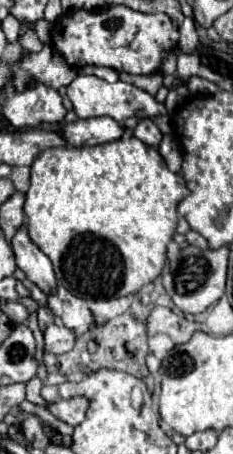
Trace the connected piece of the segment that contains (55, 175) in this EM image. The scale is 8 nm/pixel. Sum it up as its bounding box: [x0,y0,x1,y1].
[25,135,189,299]

